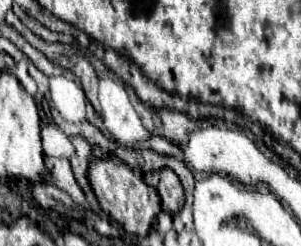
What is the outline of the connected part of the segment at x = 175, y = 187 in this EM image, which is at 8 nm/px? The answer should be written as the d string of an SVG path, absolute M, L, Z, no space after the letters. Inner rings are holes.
M159 169L153 171L149 177L149 185L155 187L161 195L161 207L167 213L177 213L183 203L185 203L185 195L183 195L183 187L179 177L171 171L171 169Z

